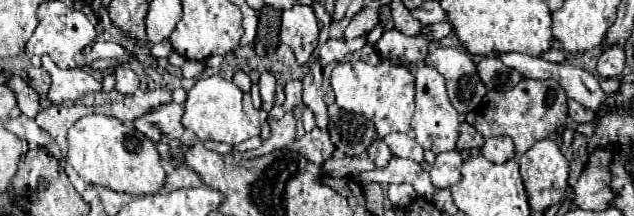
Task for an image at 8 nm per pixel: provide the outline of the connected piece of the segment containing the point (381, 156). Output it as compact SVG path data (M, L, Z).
M379 137L369 145L367 155L369 155L369 159L377 165L377 169L387 167L387 163L389 163L389 159L391 159L391 151L389 151L389 147L387 147L387 145L383 143L383 139L379 139Z

